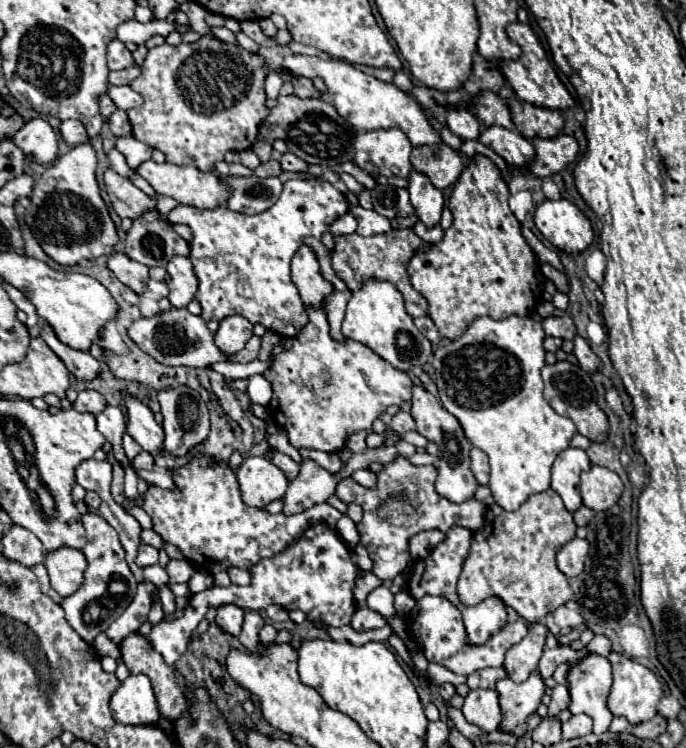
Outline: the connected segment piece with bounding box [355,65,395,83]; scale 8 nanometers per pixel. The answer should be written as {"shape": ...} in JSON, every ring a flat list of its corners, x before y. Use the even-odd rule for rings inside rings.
{"shape":[[355,65,355,67,359,67,359,69,365,71,365,73,375,75,377,79,381,79,381,81,385,81,385,83,391,83,393,77,395,77,395,71,393,71,393,69,375,69,375,67,363,67,363,65]]}

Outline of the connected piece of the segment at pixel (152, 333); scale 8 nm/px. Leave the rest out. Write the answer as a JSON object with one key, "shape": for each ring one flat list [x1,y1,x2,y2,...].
{"shape":[[185,307,183,309,169,309,161,311,155,317,149,319,139,319,131,325,129,337,151,357,155,357,163,365,187,365,187,367,209,367,219,361,231,361,231,363,249,363,257,359,259,349,261,349,261,339,253,335,249,341,255,341,255,345,245,345,243,351,227,355,223,353,215,341,213,333,207,327,207,321,201,315,189,313]]}

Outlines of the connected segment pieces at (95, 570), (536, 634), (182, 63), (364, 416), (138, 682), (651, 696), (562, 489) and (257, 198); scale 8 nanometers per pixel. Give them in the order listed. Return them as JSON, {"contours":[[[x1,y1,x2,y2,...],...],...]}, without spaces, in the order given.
{"contours":[[[85,513,83,515,83,527,87,531,87,543,83,547,83,553,89,561,89,567,85,571,85,581,77,589,77,593,63,599,61,607,65,609,65,617,73,631,87,643,93,643,93,639,107,631,107,627,127,609,127,605,135,597,137,581,127,565,125,549,121,545,119,533,99,515]],[[537,621,533,623,531,633,517,645,513,645,505,655,505,671,515,683,523,683,531,671,537,669,539,657,545,649,545,635,547,627]],[[201,37,195,43,169,45,149,49,143,61,143,73,131,81,131,89,145,99,143,107,129,109,129,121,133,125,135,139,165,153,169,163,193,165,203,171,215,171,215,161,221,161,227,151,251,149,263,119,269,115,265,105,265,79,269,67,259,53,247,51,239,45,219,41,215,37]],[[301,245,293,255,291,279,305,303,309,323,293,339,293,349,275,355,271,369,263,373,273,385,269,409,275,413,275,421,287,431,289,442,295,448,337,453,349,435,369,431,373,421,389,405,409,401,413,381,369,347,351,339,337,343,329,337,325,301,331,297,333,285,321,275,317,255,309,245]],[[129,675,111,697,113,719,121,725,153,725,159,721,159,705,147,675]],[[611,653,609,663,613,667,613,687,611,687,609,701,607,701,609,711,613,715,627,717,631,725,637,725,637,723,643,723,643,721,649,721,651,717,655,717,657,715,657,703,663,697,663,691,661,691,661,683,653,675,653,671,649,671,647,667,643,667,637,661,627,659,619,653]],[[569,447,561,451,553,463,553,475,551,475,551,487,561,495,565,507,569,511,577,511,581,507,581,495,579,495,579,475,581,471,587,471,591,467,591,461,583,449]],[[225,177,225,181,235,185,235,197,227,201,227,207,243,215,263,213,279,199,283,191,279,177]]]}

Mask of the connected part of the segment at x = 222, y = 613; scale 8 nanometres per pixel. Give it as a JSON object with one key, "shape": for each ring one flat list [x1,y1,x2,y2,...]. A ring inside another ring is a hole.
{"shape":[[223,605,217,609,217,617,215,617,215,623,229,635,233,637,239,637,241,629,243,629,243,615,245,611,237,605]]}

